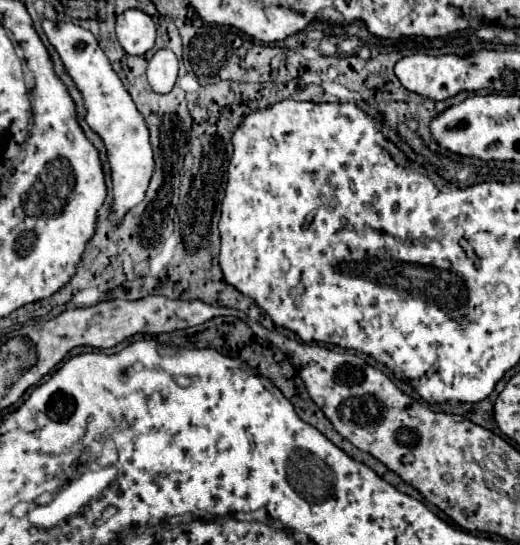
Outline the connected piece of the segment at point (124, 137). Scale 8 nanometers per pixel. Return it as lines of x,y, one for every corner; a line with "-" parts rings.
42,21
42,29
50,41
50,45
56,49
60,55
60,61
72,81
76,83
78,91
82,93
84,107
86,107
86,123
106,145
108,153
108,163
112,171
112,209
110,209
110,223
112,225
122,225
124,215
138,205
144,199
144,193
148,189
152,171
154,171
154,157
152,157
152,147
148,141
148,129
138,113
132,97
124,89
122,81
114,73
108,57
104,51
98,47
96,37
88,31
82,29
74,23
64,23
64,21

